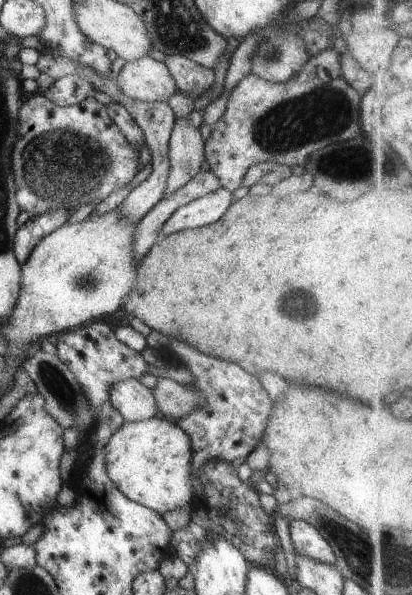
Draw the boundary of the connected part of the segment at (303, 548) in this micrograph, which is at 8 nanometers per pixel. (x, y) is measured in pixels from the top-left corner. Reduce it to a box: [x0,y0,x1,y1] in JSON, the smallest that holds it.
[289,520,337,567]

